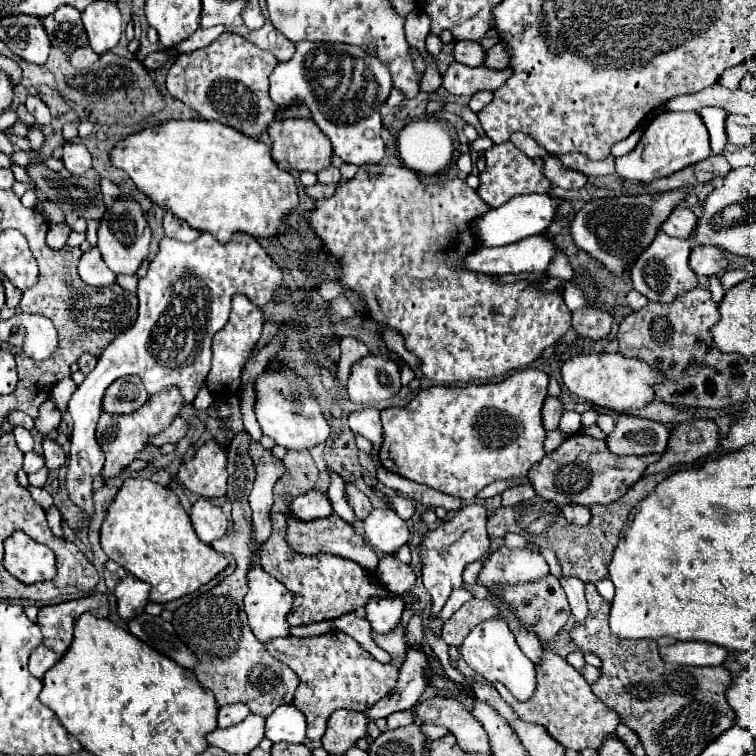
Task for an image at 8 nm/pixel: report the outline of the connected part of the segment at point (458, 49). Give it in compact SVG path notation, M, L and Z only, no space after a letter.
M453 42L453 58L465 66L481 66L485 50L477 42Z

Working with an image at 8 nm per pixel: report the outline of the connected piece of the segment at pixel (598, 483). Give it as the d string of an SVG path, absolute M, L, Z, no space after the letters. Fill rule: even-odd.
M573 434L565 438L565 442L553 454L547 454L529 470L529 482L543 500L555 500L559 508L565 504L611 504L641 478L649 464L657 462L659 458L659 454L615 456L609 454L607 442L585 434Z

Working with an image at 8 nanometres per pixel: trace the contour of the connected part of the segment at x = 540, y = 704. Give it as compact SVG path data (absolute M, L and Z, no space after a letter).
M551 650L545 652L543 662L537 666L537 690L531 696L531 700L519 702L503 684L495 682L493 686L520 719L533 722L533 724L541 724L565 748L599 750L601 742L609 734L613 734L617 724L621 722L619 714L615 710L609 710L591 692L591 686L585 682L581 672L577 672L573 666L567 664L567 660L559 658Z

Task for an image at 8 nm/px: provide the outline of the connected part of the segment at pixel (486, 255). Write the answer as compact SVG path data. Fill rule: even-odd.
M537 234L533 238L523 238L513 246L499 248L477 248L465 256L463 266L469 272L481 272L491 276L501 274L521 274L521 272L545 272L555 254L553 242Z

